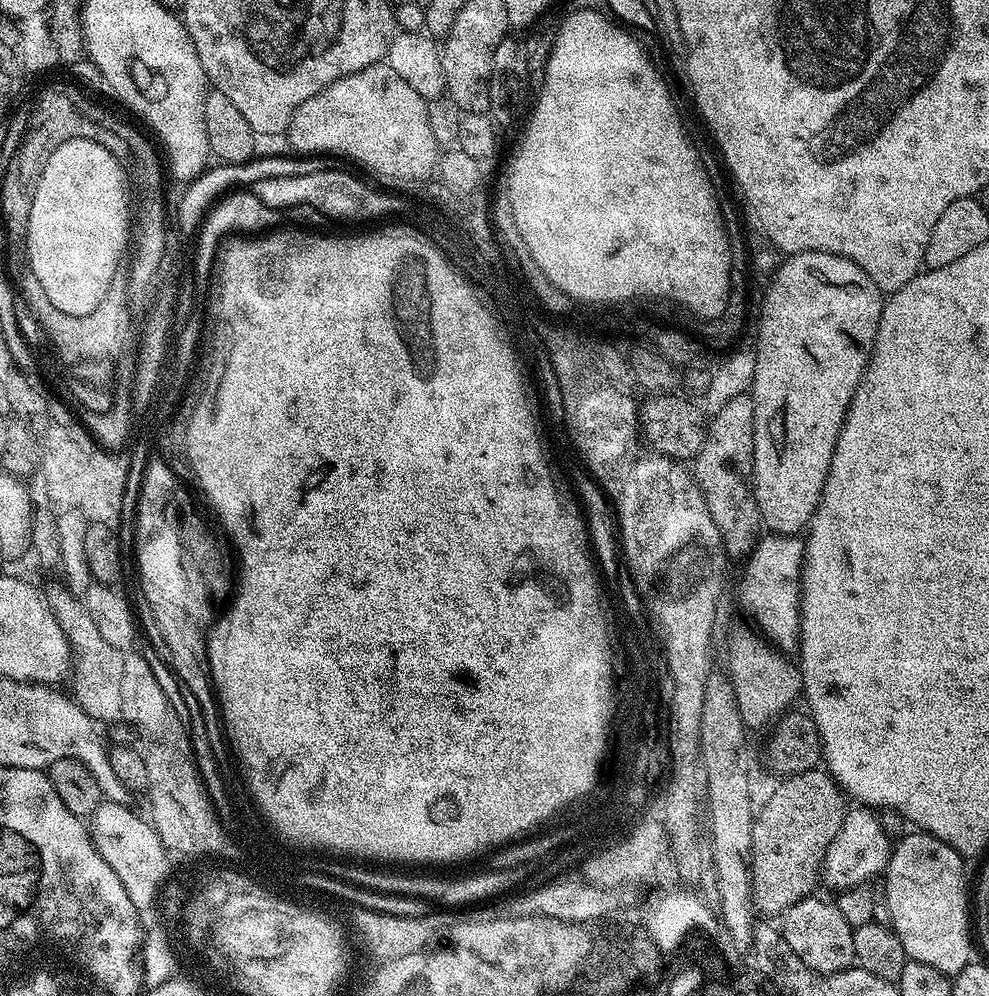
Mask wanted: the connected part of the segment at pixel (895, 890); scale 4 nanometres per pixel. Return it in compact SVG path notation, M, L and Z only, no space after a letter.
M909 831L895 841L883 877L891 929L909 960L926 962L955 978L965 966L973 963L972 936L968 933L970 912L970 878L964 873L965 857L929 832Z

